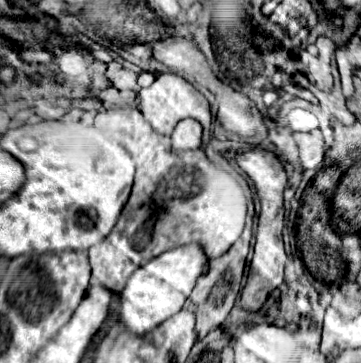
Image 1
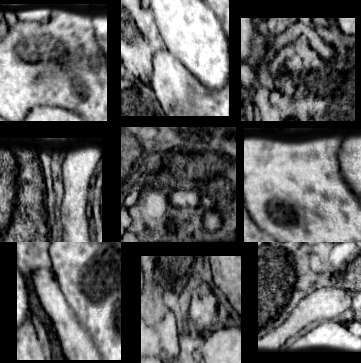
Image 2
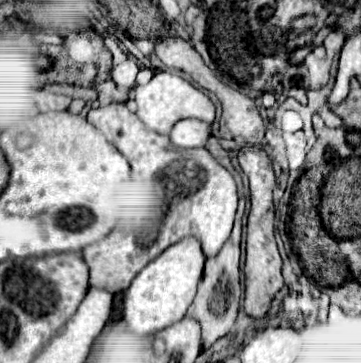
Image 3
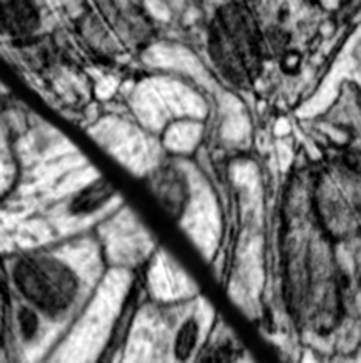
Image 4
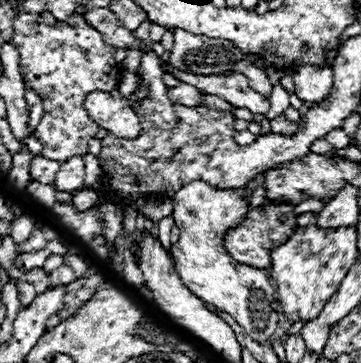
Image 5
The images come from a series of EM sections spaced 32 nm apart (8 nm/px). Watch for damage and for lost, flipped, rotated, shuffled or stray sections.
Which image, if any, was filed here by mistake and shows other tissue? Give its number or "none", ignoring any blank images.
5

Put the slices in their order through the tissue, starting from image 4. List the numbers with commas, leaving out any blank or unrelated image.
4, 3, 1, 2

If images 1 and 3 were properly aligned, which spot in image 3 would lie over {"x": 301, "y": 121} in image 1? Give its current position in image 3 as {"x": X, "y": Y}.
{"x": 289, "y": 123}

